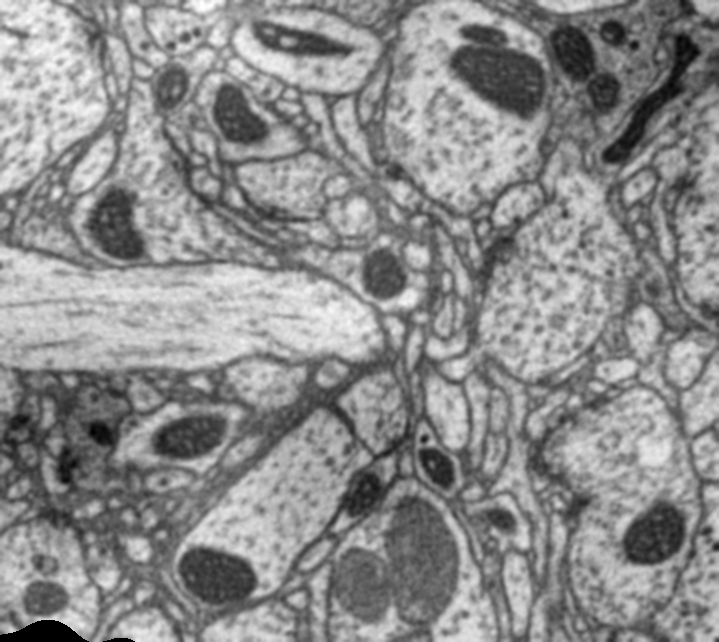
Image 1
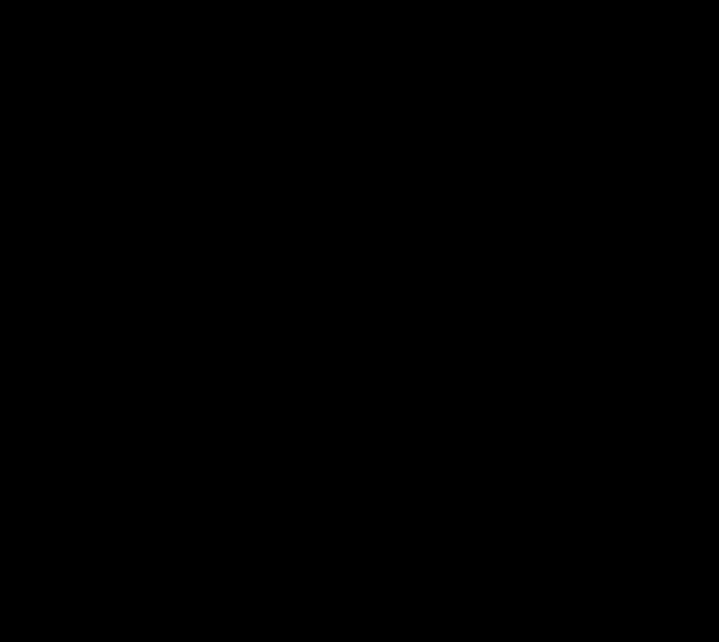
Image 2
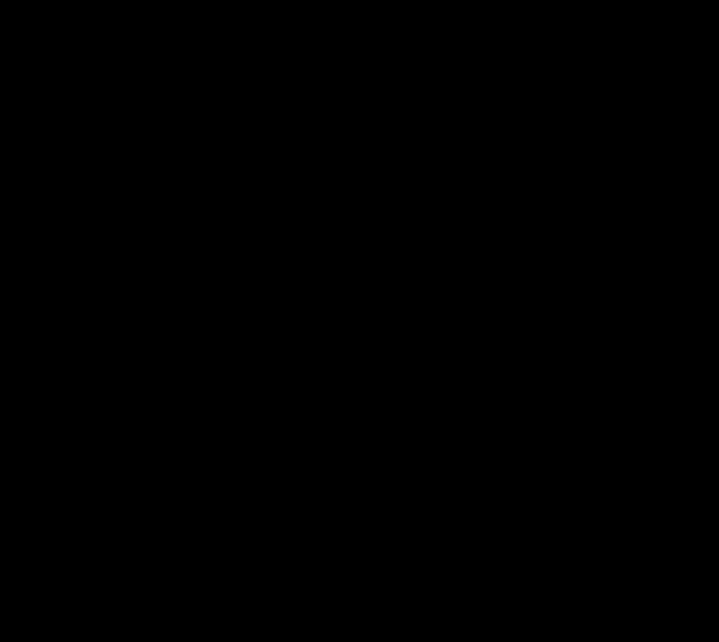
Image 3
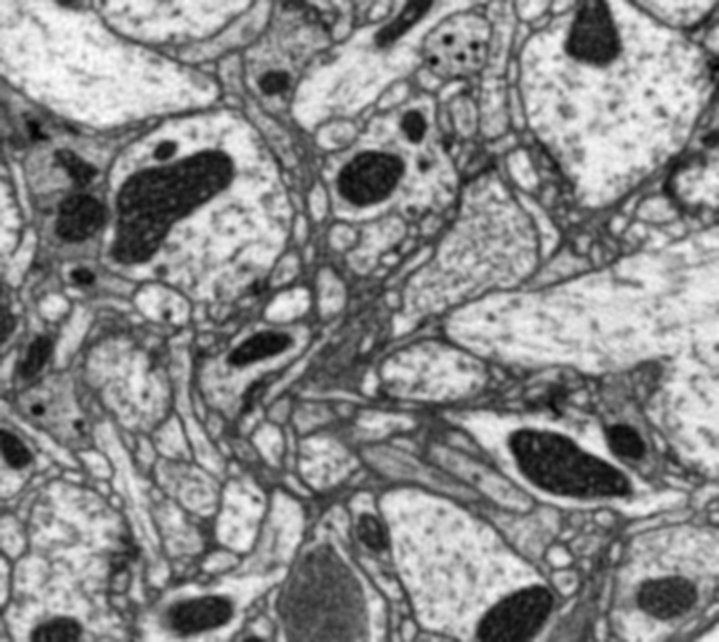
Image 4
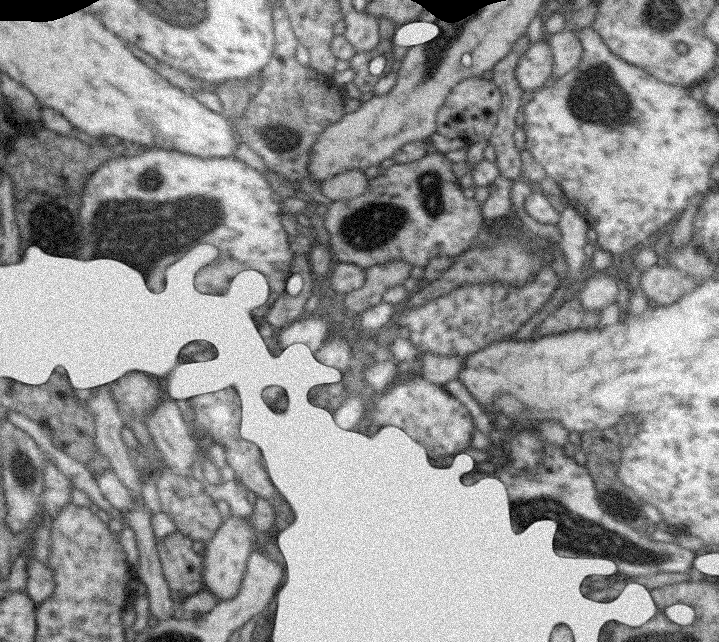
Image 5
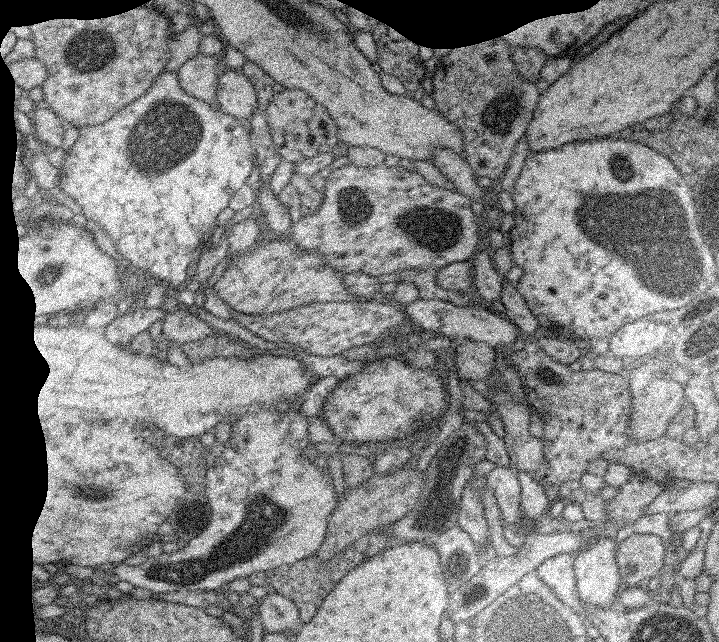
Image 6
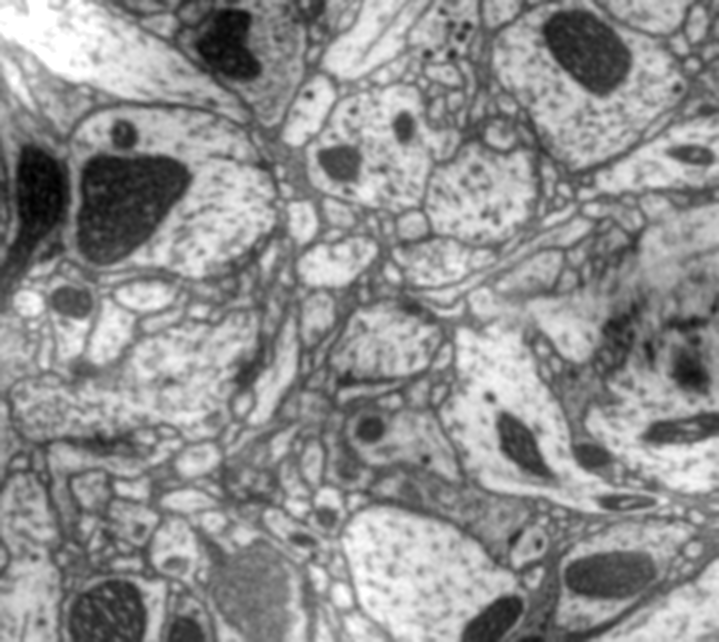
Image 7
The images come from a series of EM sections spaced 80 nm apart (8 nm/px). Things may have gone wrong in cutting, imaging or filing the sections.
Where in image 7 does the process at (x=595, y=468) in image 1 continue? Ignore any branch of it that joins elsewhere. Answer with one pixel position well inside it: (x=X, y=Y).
(x=24, y=606)

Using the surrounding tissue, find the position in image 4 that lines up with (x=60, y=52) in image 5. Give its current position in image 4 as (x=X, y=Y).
(x=76, y=68)

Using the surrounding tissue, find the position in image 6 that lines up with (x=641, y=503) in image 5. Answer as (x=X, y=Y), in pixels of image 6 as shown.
(x=169, y=517)

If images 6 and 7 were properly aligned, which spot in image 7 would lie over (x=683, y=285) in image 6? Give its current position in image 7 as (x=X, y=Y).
(x=99, y=249)

